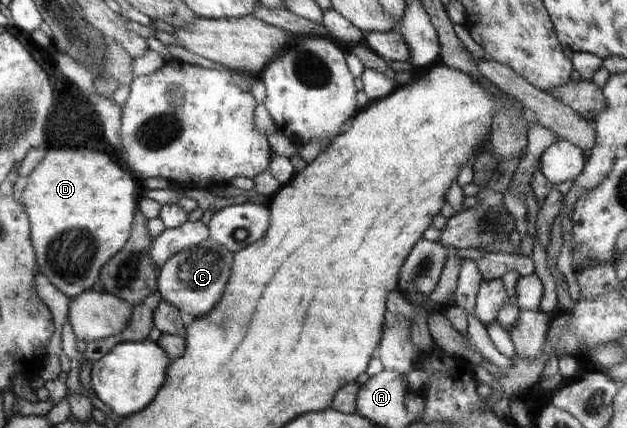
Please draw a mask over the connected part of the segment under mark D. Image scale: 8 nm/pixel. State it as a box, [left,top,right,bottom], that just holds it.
[21,149,139,299]

